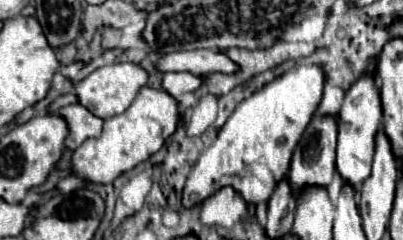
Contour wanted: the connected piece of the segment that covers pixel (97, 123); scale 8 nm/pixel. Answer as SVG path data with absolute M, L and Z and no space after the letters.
M84 105L62 107L58 111L58 115L62 115L66 119L68 129L70 129L68 139L66 139L68 149L78 149L86 139L98 137L102 133L104 121L100 117L96 117L94 113L90 113Z

